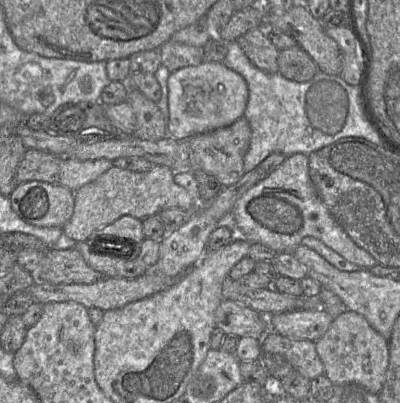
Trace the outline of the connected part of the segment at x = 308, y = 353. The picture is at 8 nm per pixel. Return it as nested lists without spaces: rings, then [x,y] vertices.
[[[273,331],[261,339],[264,353],[279,354],[303,377],[311,380],[324,375],[323,364],[311,340],[291,340]]]

